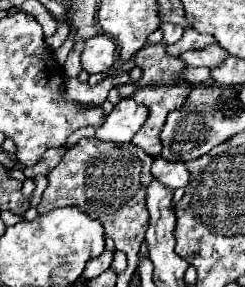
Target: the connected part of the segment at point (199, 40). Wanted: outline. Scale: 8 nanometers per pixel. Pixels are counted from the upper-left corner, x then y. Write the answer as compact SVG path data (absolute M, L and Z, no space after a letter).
M187 29L181 41L177 41L177 43L173 43L173 45L167 45L167 53L173 55L173 57L179 57L179 55L185 53L185 51L203 49L203 47L209 47L209 45L213 45L213 43L215 43L215 39L213 39L211 35L201 35L201 33L197 33L195 29Z

